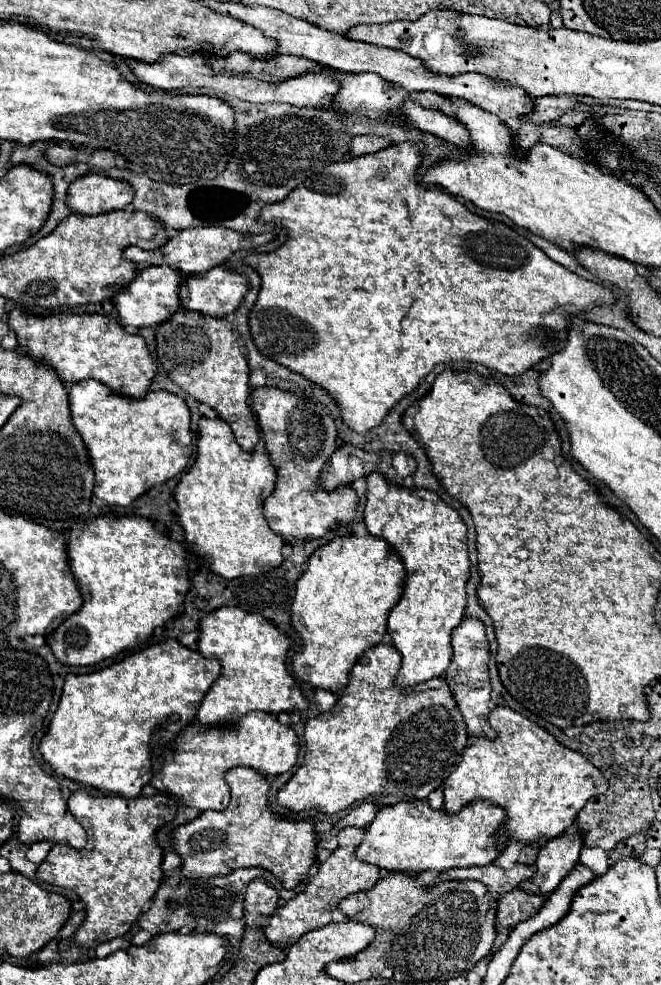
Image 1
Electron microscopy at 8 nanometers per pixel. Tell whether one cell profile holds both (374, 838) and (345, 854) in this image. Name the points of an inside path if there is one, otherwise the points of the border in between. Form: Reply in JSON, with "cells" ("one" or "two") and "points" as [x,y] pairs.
{"cells":"two","points":[[366,829],[364,840],[356,851],[357,858],[361,862],[378,866],[380,869]]}

